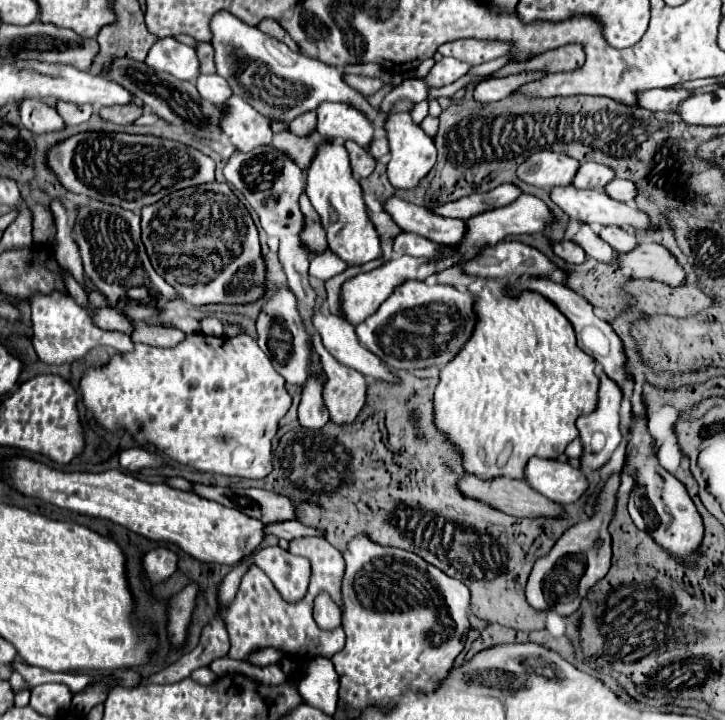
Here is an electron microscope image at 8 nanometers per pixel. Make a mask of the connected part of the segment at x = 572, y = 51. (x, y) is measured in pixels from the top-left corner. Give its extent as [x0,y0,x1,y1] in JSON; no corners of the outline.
[491,45,585,78]

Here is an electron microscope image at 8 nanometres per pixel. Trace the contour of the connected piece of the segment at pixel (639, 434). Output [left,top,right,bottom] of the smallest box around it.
[627,415,703,563]

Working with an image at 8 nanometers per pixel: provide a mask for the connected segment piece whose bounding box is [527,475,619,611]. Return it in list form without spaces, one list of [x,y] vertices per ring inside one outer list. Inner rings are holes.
[[[611,475],[599,497],[597,513],[591,519],[581,521],[575,527],[567,529],[567,533],[555,543],[549,555],[535,561],[527,581],[527,601],[533,609],[547,611],[557,605],[581,605],[581,601],[595,587],[595,583],[601,581],[603,575],[609,571],[611,535],[607,527],[609,527],[609,517],[613,513],[617,487],[619,487],[619,475]]]

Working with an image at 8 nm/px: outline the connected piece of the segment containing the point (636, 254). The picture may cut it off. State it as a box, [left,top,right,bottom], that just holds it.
[615,243,683,287]

